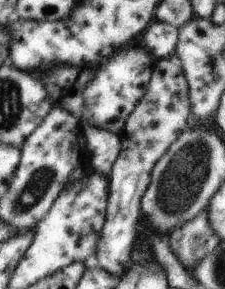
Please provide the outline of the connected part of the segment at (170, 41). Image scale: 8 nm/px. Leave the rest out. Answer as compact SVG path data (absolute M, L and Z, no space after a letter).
M157 20L146 27L138 41L155 60L173 58L178 35L177 27Z

